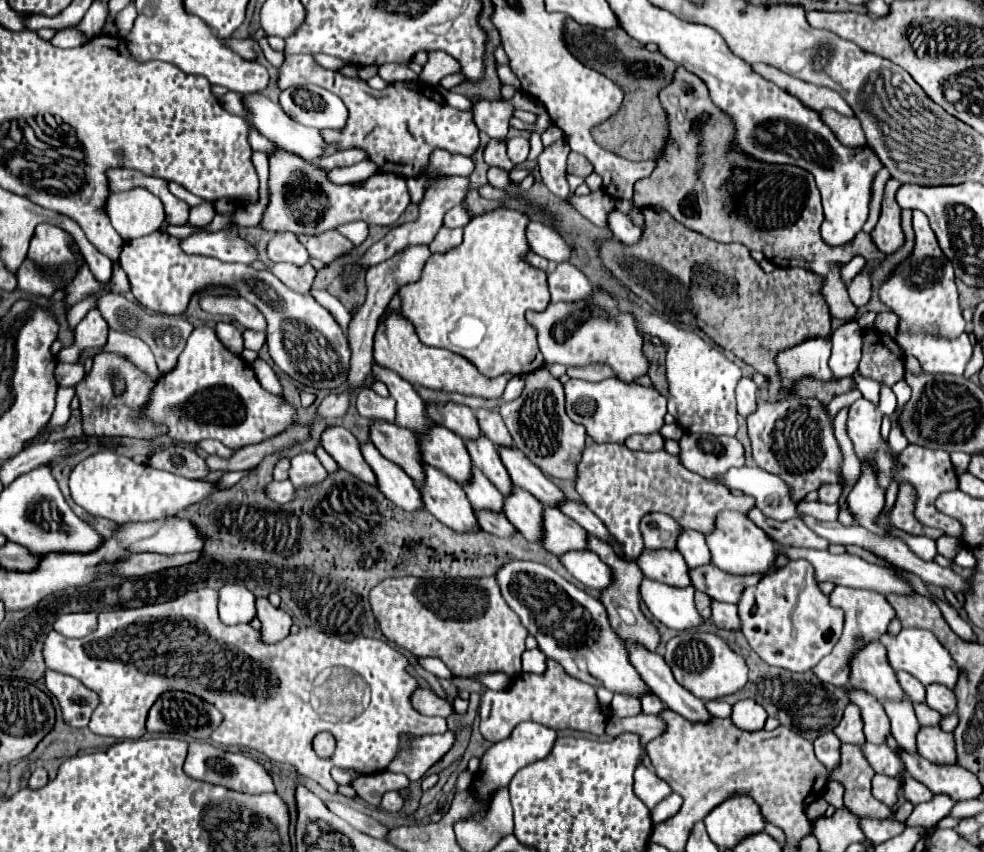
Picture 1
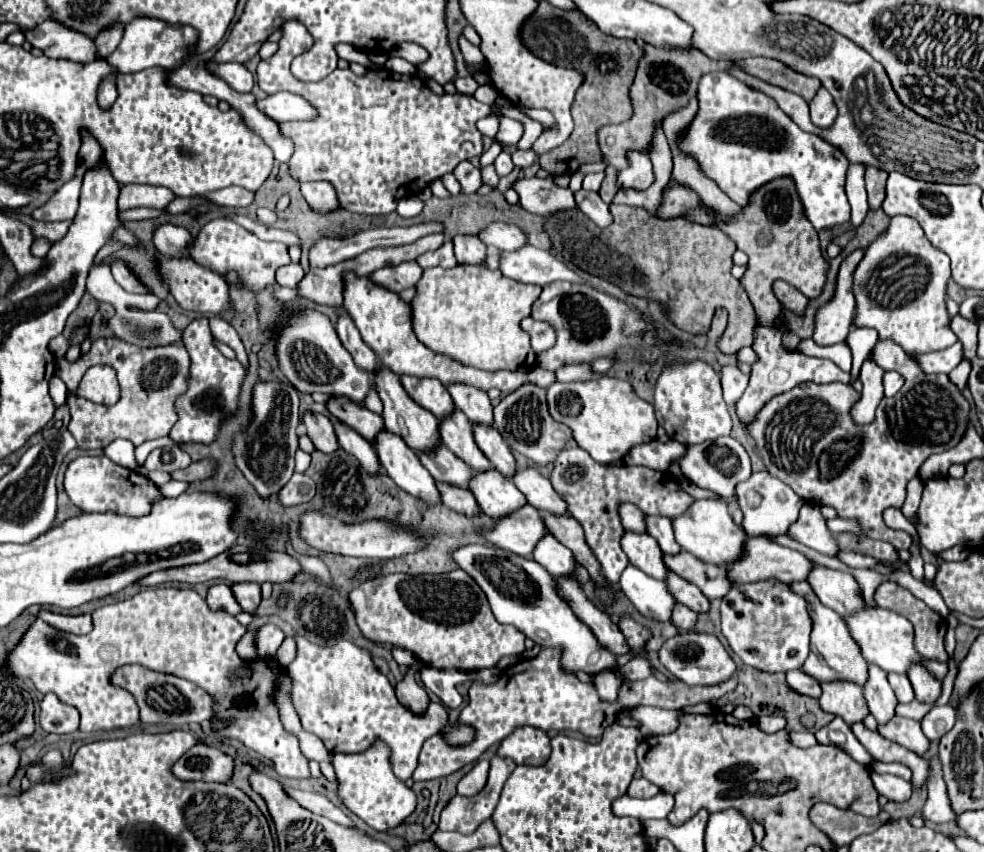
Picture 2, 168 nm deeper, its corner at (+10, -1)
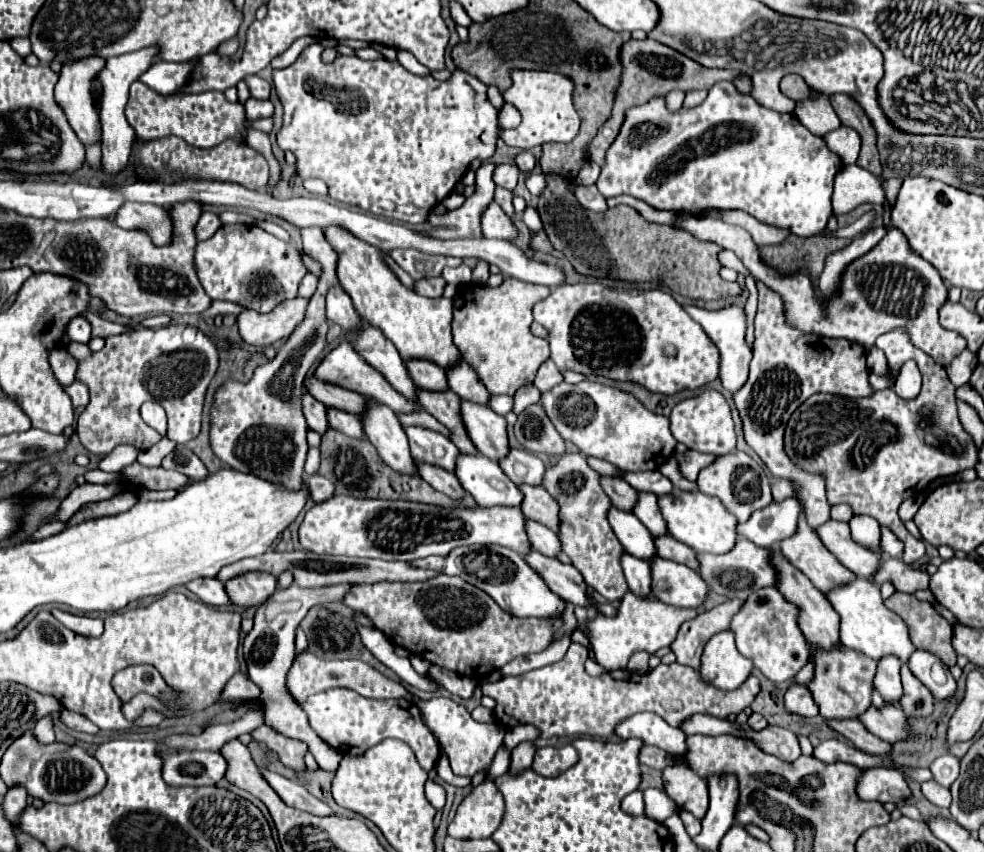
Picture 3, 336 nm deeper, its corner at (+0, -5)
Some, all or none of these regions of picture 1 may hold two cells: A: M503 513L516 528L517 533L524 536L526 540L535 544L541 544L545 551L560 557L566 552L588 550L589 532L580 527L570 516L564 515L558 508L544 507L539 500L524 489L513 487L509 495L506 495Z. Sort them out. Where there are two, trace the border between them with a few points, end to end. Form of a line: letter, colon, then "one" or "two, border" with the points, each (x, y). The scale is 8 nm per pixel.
A: two, border (545, 507), (541, 518), (541, 530), (543, 532), (540, 538), (541, 543)

